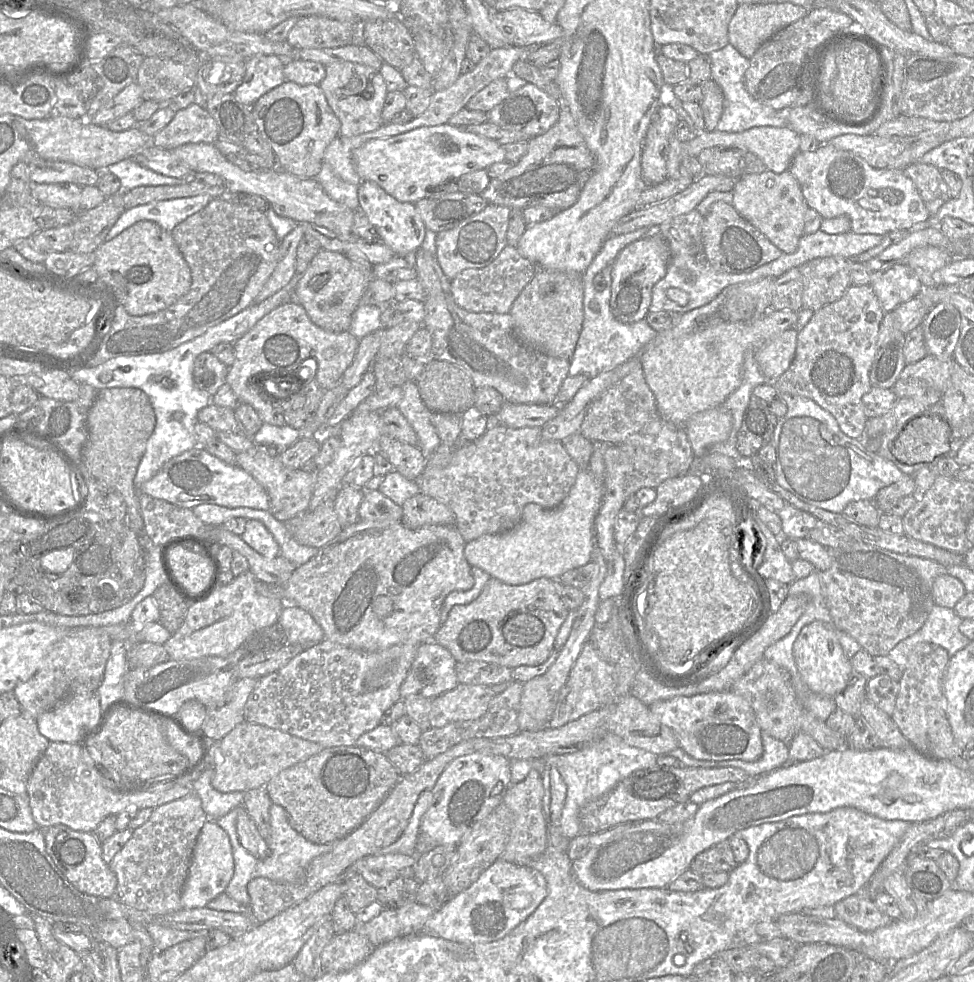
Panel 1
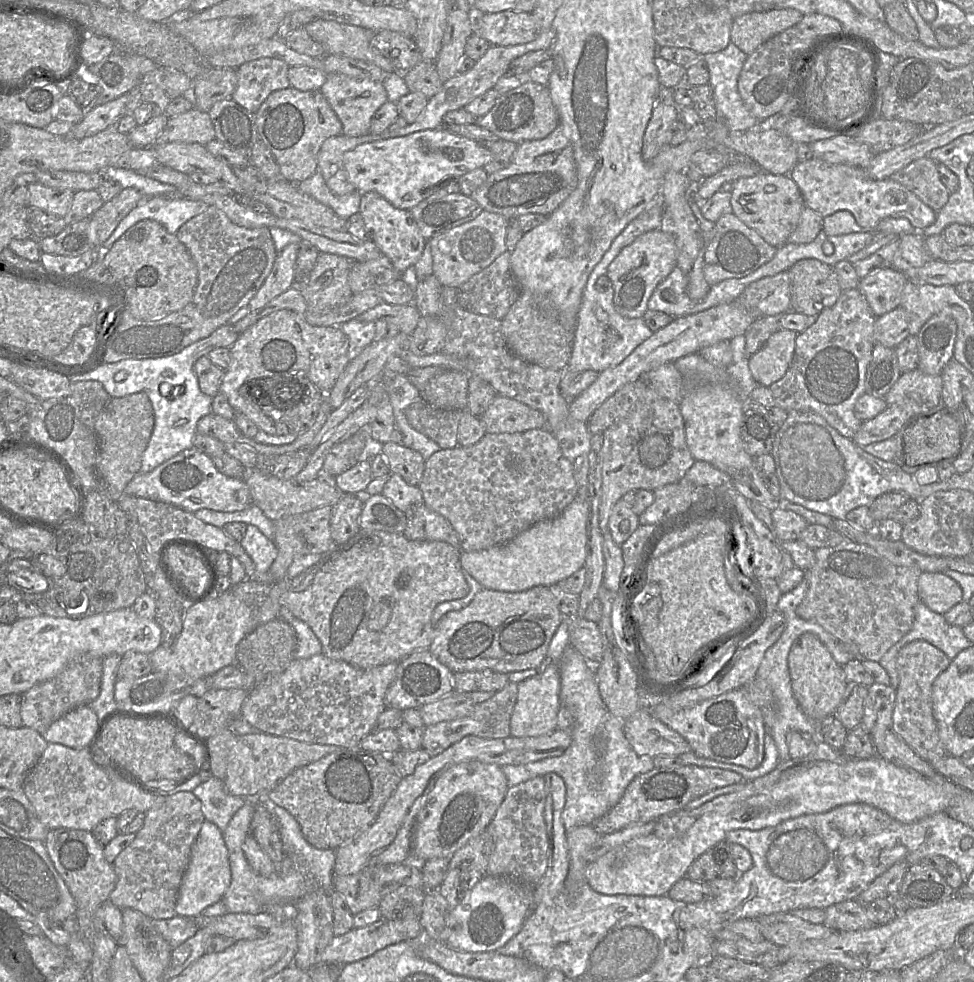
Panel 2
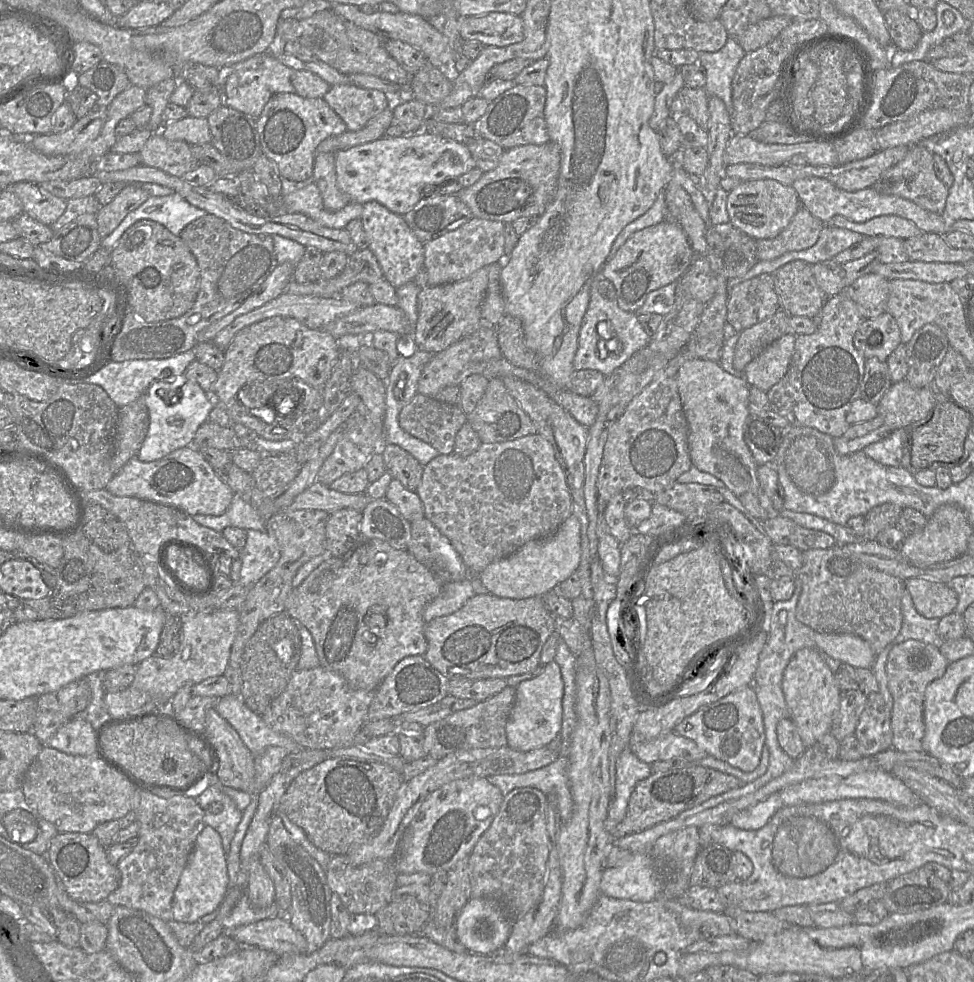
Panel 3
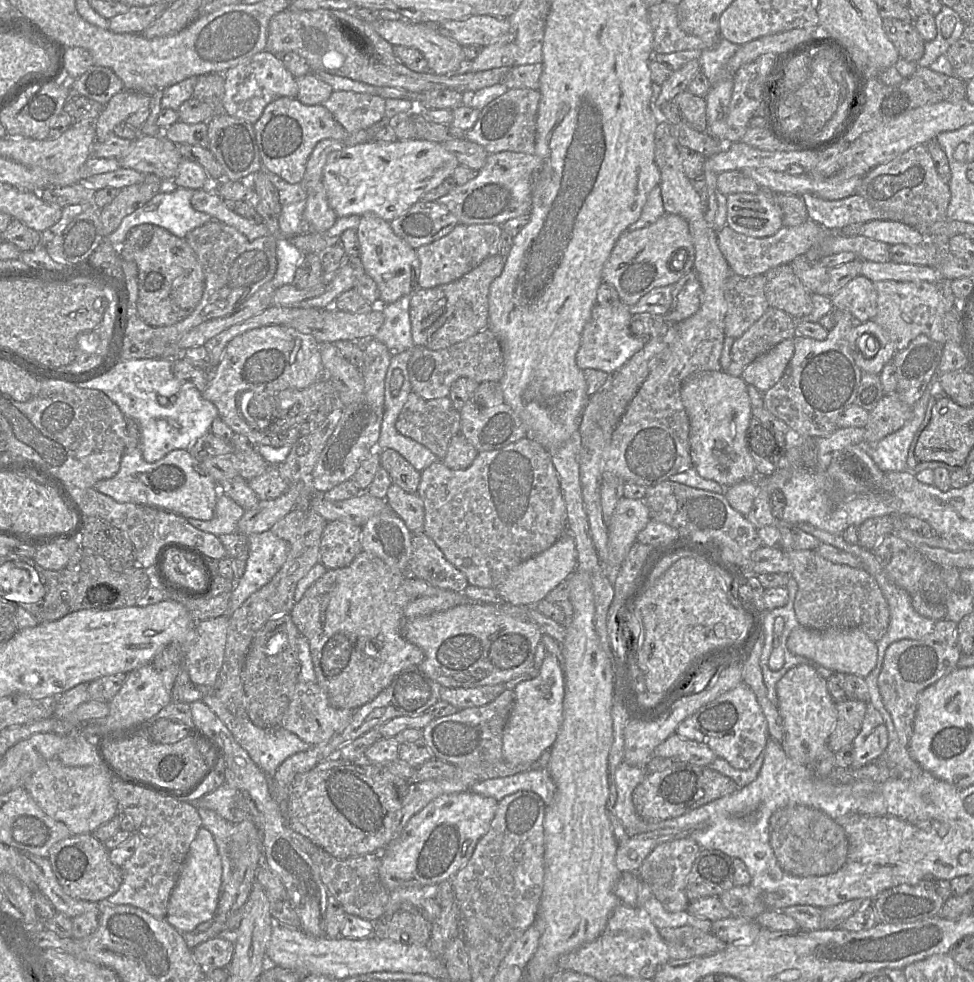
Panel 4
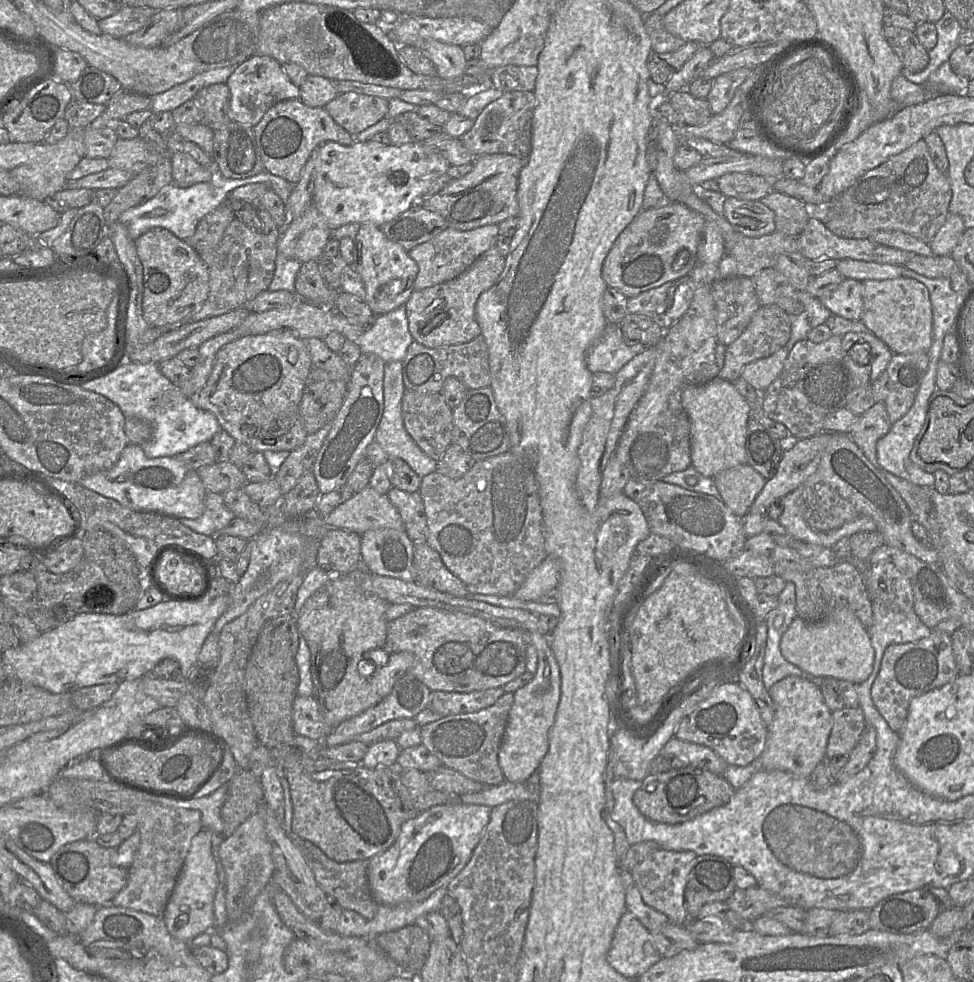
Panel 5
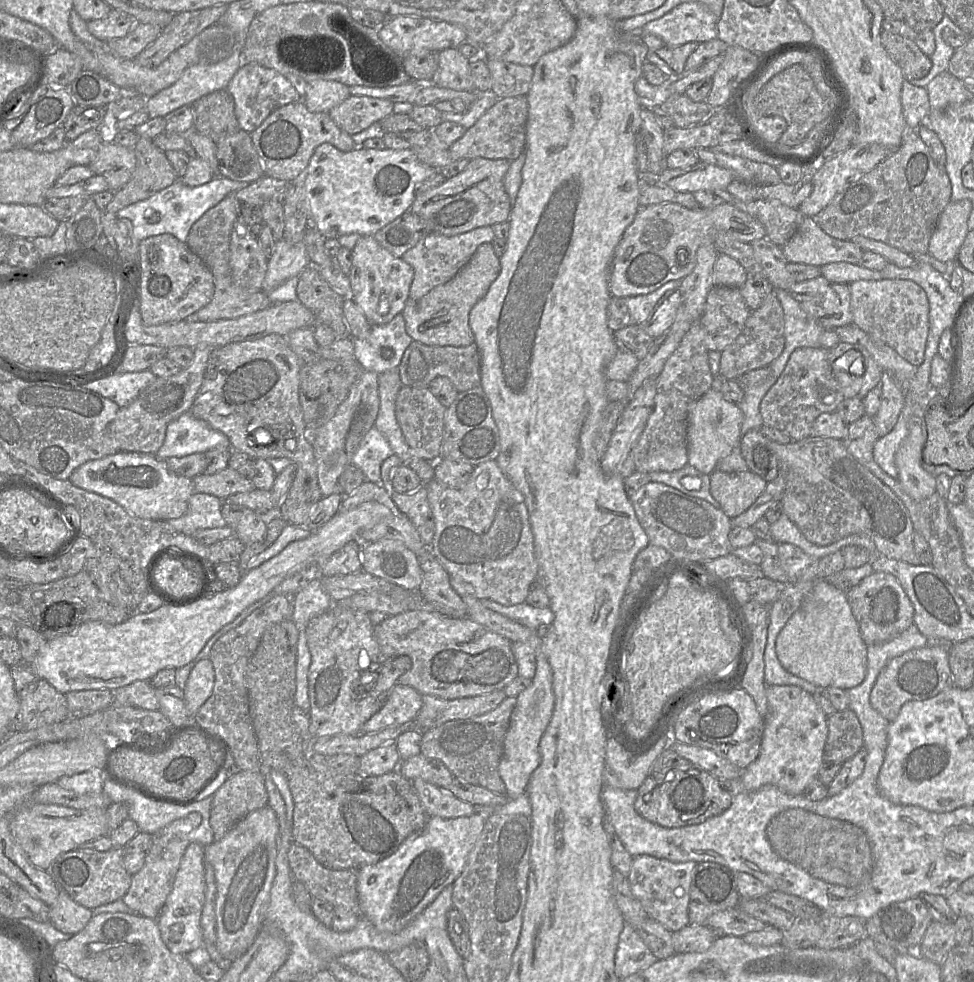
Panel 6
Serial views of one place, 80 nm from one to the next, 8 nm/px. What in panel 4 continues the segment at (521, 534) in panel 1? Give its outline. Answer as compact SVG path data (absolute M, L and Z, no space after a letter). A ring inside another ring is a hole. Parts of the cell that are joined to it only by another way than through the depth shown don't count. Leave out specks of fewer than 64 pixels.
M566 532L550 548L515 567L495 590L512 605L533 606L566 580L577 567L577 551L574 537Z

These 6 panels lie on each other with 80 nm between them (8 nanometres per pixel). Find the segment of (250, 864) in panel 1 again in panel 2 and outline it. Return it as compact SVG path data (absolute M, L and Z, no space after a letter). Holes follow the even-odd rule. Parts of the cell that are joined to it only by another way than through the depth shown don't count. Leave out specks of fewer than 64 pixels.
M258 798L243 805L231 818L223 832L228 850L231 881L222 901L228 913L260 914L270 913L274 917L284 918L289 911L289 902L296 901L307 891L315 888L332 890L335 851L319 849L309 844L294 817L283 807L269 804L281 838L284 858L270 876L263 877L253 871L242 850L243 842L251 830L251 820Z

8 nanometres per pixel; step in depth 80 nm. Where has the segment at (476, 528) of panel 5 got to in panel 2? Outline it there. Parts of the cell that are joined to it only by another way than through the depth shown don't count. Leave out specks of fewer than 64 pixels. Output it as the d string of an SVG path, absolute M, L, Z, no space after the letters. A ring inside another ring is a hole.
M545 427L516 433L485 433L482 439L474 445L457 445L452 449L440 449L426 460L425 470L418 487L422 492L425 506L432 511L441 514L450 522L458 534L461 549L466 552L480 551L509 542L535 523L549 520L560 515L578 494L573 467L569 460L563 455L557 439Z

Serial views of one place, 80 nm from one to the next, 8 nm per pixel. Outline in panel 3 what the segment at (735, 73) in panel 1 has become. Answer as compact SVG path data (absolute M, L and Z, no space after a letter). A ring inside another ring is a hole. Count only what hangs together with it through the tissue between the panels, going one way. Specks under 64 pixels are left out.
M728 38L725 45L717 52L698 52L698 64L706 72L705 89L709 96L721 99L732 115L732 81L738 64L746 52L734 38Z

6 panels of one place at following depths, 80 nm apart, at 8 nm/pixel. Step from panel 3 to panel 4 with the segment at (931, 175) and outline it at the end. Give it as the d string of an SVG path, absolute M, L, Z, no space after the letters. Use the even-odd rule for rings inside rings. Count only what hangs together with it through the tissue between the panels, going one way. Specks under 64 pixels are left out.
M926 145L910 148L893 160L871 169L860 180L854 194L863 197L870 205L887 213L897 215L897 220L929 238L930 227L947 220L946 211L950 201L949 185L936 171Z

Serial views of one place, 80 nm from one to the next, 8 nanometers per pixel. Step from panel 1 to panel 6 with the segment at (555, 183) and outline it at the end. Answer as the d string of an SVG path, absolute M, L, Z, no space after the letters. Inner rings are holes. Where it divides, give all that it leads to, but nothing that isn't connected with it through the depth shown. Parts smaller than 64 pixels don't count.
M475 158L454 177L422 193L416 193L410 207L422 218L430 233L455 236L483 226L509 222L512 203L504 188L504 177L511 161L506 159Z

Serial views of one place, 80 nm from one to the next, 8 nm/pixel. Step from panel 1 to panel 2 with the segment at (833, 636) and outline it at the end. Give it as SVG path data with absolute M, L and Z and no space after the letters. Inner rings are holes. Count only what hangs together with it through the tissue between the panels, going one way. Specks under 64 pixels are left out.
M812 633L800 635L792 644L788 655L788 668L793 695L802 711L818 722L833 717L846 687L843 666L833 658L828 648Z

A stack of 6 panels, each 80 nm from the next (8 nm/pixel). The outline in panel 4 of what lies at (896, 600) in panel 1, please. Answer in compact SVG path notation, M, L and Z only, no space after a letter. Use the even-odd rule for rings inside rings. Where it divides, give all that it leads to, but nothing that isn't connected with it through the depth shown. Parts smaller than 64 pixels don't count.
M784 550L791 563L791 577L798 585L794 611L800 625L816 630L858 628L873 642L886 633L890 610L875 578L861 568L832 563L815 550Z

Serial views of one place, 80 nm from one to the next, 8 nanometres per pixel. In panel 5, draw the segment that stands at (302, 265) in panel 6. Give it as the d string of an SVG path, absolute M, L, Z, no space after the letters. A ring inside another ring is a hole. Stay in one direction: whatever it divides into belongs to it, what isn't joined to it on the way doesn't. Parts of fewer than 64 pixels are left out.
M312 203L300 217L293 219L282 230L276 242L277 253L280 253L287 258L297 260L300 263L305 263L310 260L318 260L323 254L323 250L330 238L330 227Z

